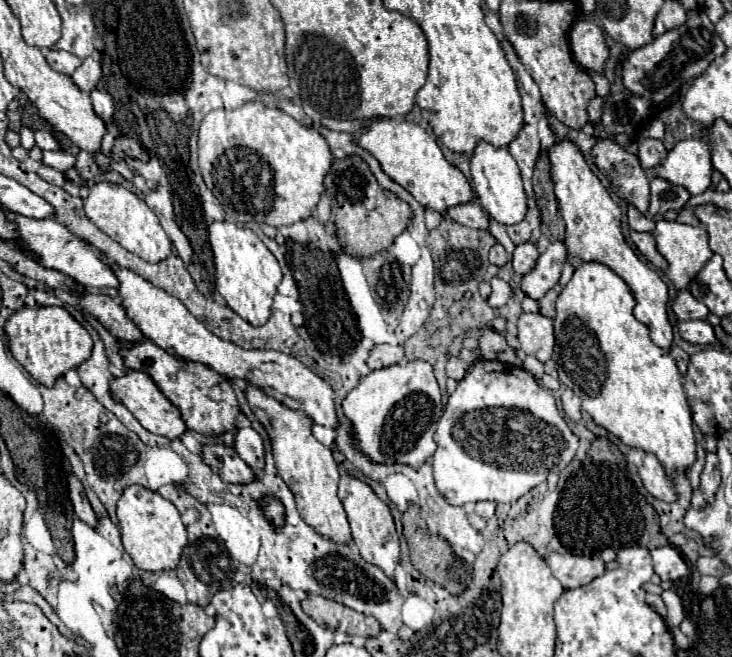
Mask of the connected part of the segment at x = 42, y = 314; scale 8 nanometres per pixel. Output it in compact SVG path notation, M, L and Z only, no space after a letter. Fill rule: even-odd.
M24 307L6 321L4 329L16 361L44 387L52 387L58 377L84 363L92 353L90 333L64 307Z

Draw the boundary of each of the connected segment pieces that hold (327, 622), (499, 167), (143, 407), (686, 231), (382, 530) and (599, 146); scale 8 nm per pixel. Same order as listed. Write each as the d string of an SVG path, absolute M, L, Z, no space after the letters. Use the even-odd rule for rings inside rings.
M308 595L302 601L302 609L316 623L332 631L340 629L348 635L360 635L360 637L376 637L382 631L382 625L374 617L358 613L342 603L324 599L320 595Z
M478 143L474 155L472 155L472 183L474 191L478 195L478 203L488 211L492 219L496 219L502 225L514 225L520 223L526 217L528 205L526 205L526 193L522 187L520 169L514 161L514 157L506 149L496 149L490 143Z
M132 371L120 379L114 379L112 381L112 393L116 395L116 399L120 399L128 409L130 413L140 421L140 425L144 429L148 429L150 433L156 433L156 435L164 435L168 439L180 439L188 427L184 425L184 419L180 417L180 411L176 409L176 405L172 405L164 393L158 389L158 385L152 381L152 377L148 373L142 373L142 371Z
M660 219L656 223L654 229L654 237L656 237L656 245L658 251L664 255L664 259L668 261L668 277L672 279L672 283L676 285L676 289L686 289L688 283L692 281L692 277L702 269L702 265L712 257L712 251L708 247L708 231L700 225L684 225L678 221L666 221Z
M342 475L340 477L340 487L338 487L338 497L342 501L342 505L346 505L346 515L350 521L350 529L352 529L352 539L360 549L360 555L380 567L390 579L394 579L394 567L398 563L398 535L396 535L396 527L392 513L388 509L388 505L384 501L380 501L376 497L376 493L370 489L368 483L352 477L352 475Z
M598 137L596 145L590 151L590 157L596 163L596 167L610 179L612 191L618 197L636 205L642 213L648 211L648 177L640 167L636 155L628 153L610 137Z

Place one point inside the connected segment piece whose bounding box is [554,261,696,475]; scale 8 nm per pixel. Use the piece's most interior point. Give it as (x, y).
(632, 388)

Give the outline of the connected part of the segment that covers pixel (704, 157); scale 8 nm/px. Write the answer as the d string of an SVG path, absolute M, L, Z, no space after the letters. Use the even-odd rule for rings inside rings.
M686 139L676 143L664 163L656 167L658 177L688 189L690 195L700 195L710 187L712 171L712 149L702 139Z

